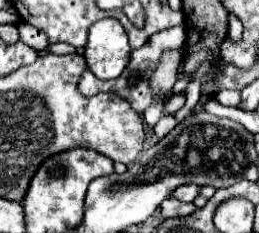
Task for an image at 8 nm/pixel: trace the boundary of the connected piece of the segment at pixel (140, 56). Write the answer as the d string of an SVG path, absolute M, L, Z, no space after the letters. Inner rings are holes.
M176 27L164 29L164 31L156 33L156 35L152 35L150 39L152 39L150 45L144 45L144 47L132 51L130 63L128 63L128 67L124 69L124 73L122 73L120 77L116 77L116 79L112 79L112 81L102 81L102 79L96 79L96 77L92 75L92 71L86 69L84 75L80 75L78 91L80 91L84 97L92 97L92 95L102 93L102 91L112 91L112 93L120 95L122 99L126 99L126 101L132 105L132 109L134 109L136 113L142 113L146 107L150 107L150 105L156 101L156 95L154 95L154 91L152 91L152 87L150 87L150 77L152 77L154 69L158 67L158 63L160 63L160 59L162 59L162 51L164 51L164 49L178 49L178 47L184 43L184 39L176 39Z

